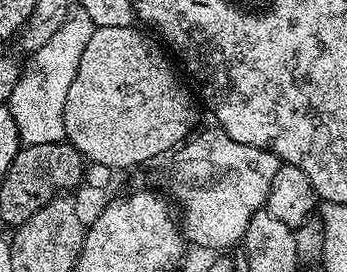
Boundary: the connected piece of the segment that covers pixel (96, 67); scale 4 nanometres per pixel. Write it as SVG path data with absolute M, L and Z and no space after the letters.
M136 26L120 27L100 27L92 34L86 49L82 52L81 63L78 66L78 72L75 74L74 83L70 84L69 95L66 96L66 107L63 113L63 120L66 125L65 139L71 142L72 146L78 148L80 154L84 155L85 159L90 162L104 164L113 170L119 168L132 168L138 166L148 160L158 157L160 154L176 147L179 147L194 131L196 124L196 105L195 97L192 96L189 90L182 84L177 67L173 64L171 57L163 48L163 45L157 40L153 40L146 34L143 29L138 30Z

